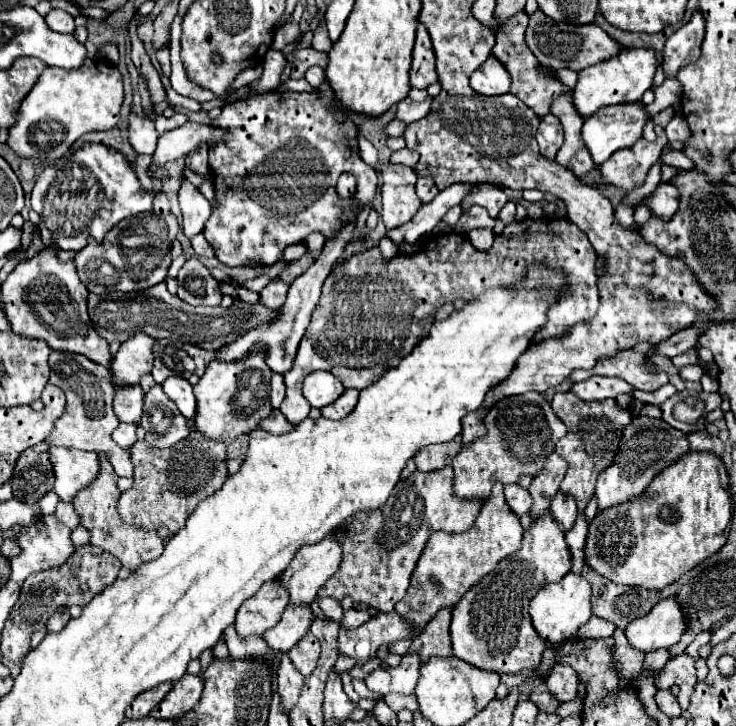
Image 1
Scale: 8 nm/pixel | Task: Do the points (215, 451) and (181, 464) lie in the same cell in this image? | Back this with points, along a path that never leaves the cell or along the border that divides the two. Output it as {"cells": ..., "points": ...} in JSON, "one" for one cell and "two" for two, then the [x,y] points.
{"cells":"one","points":[[198,468]]}

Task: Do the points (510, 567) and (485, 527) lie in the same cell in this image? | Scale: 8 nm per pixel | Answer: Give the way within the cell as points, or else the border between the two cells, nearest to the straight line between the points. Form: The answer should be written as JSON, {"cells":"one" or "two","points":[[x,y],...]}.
{"cells":"two","points":[[452,608],[462,599],[468,589],[471,589],[484,575],[493,571],[502,559],[514,556],[514,553],[520,550],[525,531]]}

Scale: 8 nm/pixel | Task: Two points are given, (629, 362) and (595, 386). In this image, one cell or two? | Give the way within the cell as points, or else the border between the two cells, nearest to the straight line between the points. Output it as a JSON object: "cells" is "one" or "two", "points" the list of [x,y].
{"cells":"two","points":[[574,383],[585,381],[592,375],[619,377],[630,383],[635,390]]}

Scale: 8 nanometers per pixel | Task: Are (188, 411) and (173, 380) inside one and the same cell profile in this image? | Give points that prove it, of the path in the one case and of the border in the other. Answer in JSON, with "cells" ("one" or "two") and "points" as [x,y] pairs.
{"cells":"one","points":[[180,396]]}

